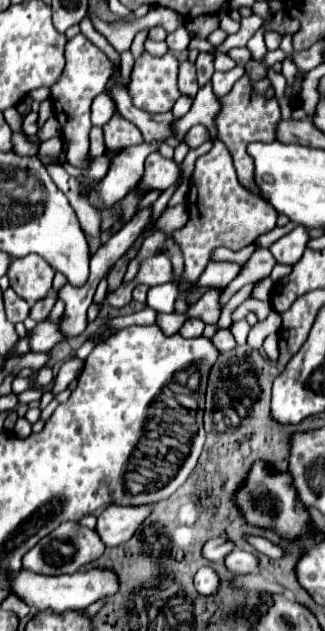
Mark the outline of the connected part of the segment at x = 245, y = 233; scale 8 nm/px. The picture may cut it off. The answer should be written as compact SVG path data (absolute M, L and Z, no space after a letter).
M210 85L202 87L198 91L198 95L194 97L192 109L184 115L184 121L196 121L208 127L214 147L208 155L200 157L196 161L196 169L194 175L190 179L190 189L194 189L196 199L188 201L188 213L190 213L190 221L186 223L184 229L174 231L172 237L182 245L184 251L184 261L186 261L186 273L182 275L182 279L198 279L200 271L204 271L210 251L214 247L228 247L228 249L242 249L250 243L254 243L254 239L270 229L276 227L276 209L266 203L264 199L248 193L236 179L236 169L232 165L232 155L228 153L228 149L216 139L216 131L214 131L214 117L218 111L220 103L218 97L212 95Z

